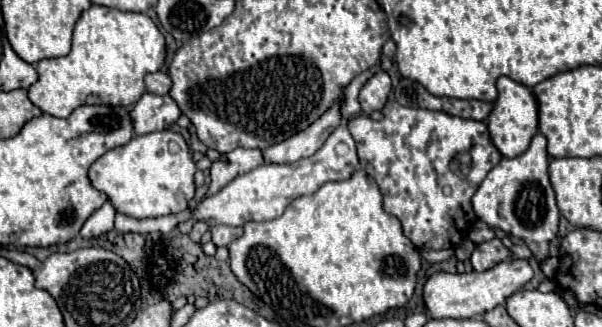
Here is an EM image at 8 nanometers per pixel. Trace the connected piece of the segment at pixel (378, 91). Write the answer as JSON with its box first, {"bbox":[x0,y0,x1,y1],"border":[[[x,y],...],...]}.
{"bbox":[359,72,391,114],"border":[[[377,72],[359,92],[359,104],[363,114],[371,114],[375,110],[381,110],[391,94],[391,80],[387,72]]]}

